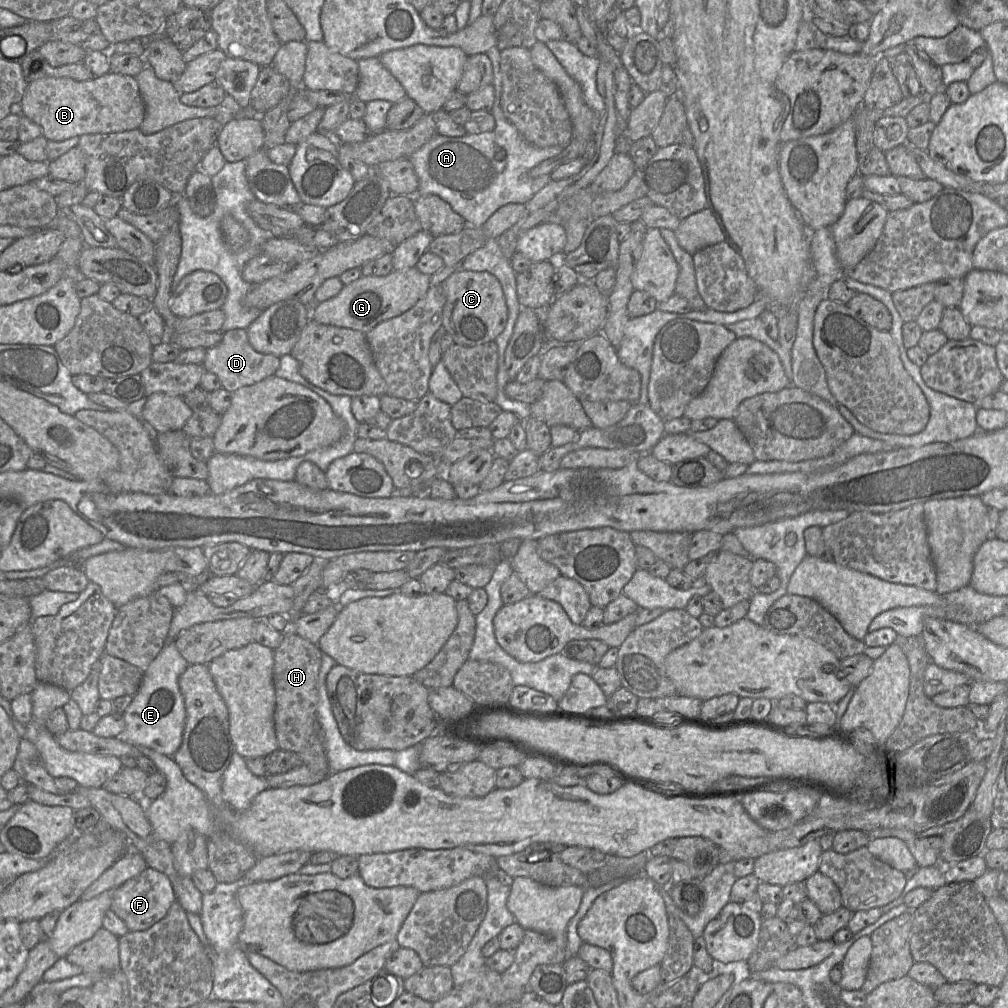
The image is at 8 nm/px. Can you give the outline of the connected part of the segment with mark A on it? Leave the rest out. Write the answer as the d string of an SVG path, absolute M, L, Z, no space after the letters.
M497 46L486 52L493 68L495 99L491 112L495 119L494 130L467 133L461 137L437 134L410 157L419 179L417 195L438 195L465 219L468 226L475 228L481 228L499 208L507 204L527 203L534 196L530 170L564 149L561 146L539 148L532 145L505 117L501 108L500 53Z

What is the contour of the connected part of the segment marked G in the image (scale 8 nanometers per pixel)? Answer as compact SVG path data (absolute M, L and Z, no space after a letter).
M416 267L393 270L386 276L361 276L333 298L320 302L311 312L310 319L325 325L350 328L367 333L376 325L399 316L413 307L431 286L431 276Z

